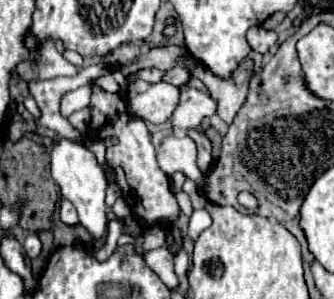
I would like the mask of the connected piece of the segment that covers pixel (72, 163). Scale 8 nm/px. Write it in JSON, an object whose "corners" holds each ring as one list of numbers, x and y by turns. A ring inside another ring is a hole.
{"corners":[[58,139,56,147,52,149,52,179,58,183,62,197,76,207,80,225,92,235,94,241,100,241,108,225,108,207,104,201,108,183,104,177,104,169,98,165,94,153,76,141]]}

